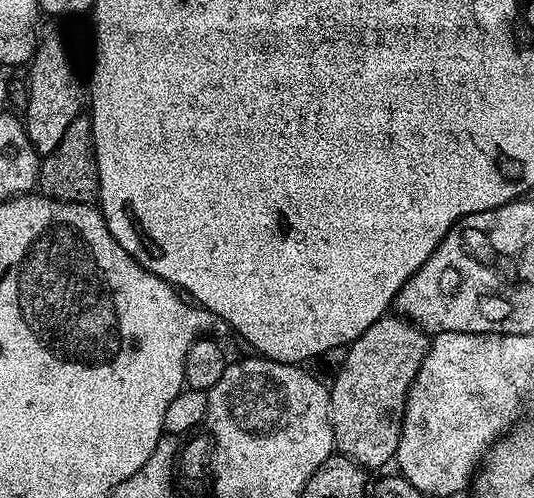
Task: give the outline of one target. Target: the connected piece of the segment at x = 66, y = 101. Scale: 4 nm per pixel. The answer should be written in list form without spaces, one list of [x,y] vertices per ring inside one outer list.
[[[61,37],[42,40],[27,72],[29,98],[25,101],[23,112],[25,130],[37,153],[53,153],[62,142],[67,127],[71,127],[76,117],[82,116],[87,101],[87,85],[77,66],[77,53]]]

